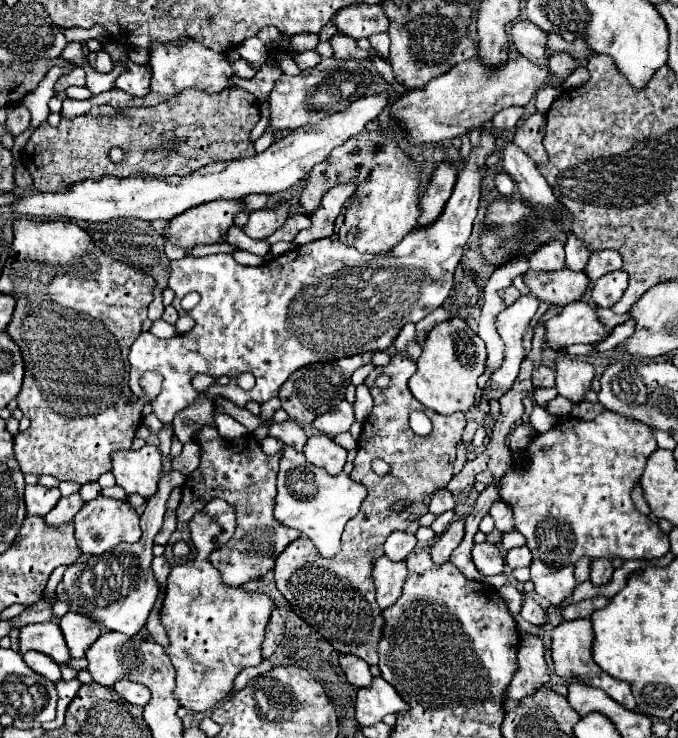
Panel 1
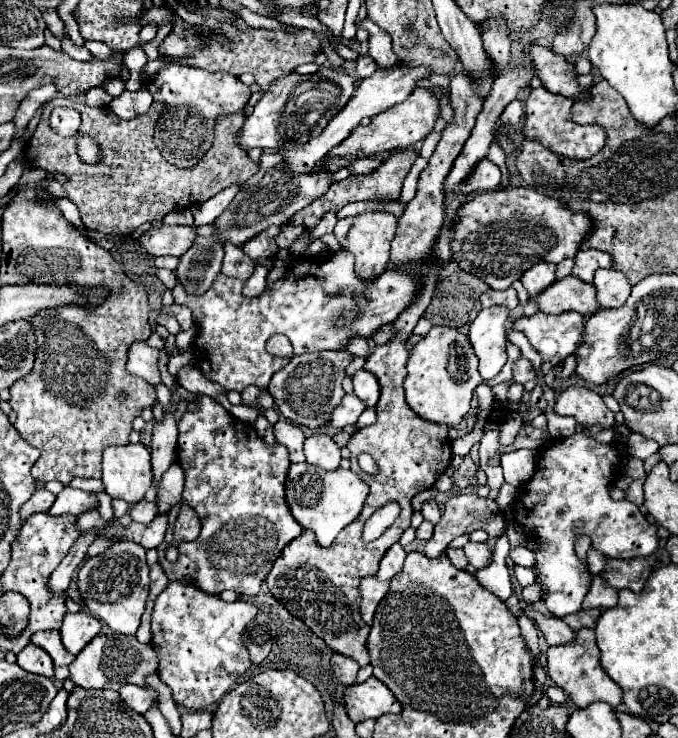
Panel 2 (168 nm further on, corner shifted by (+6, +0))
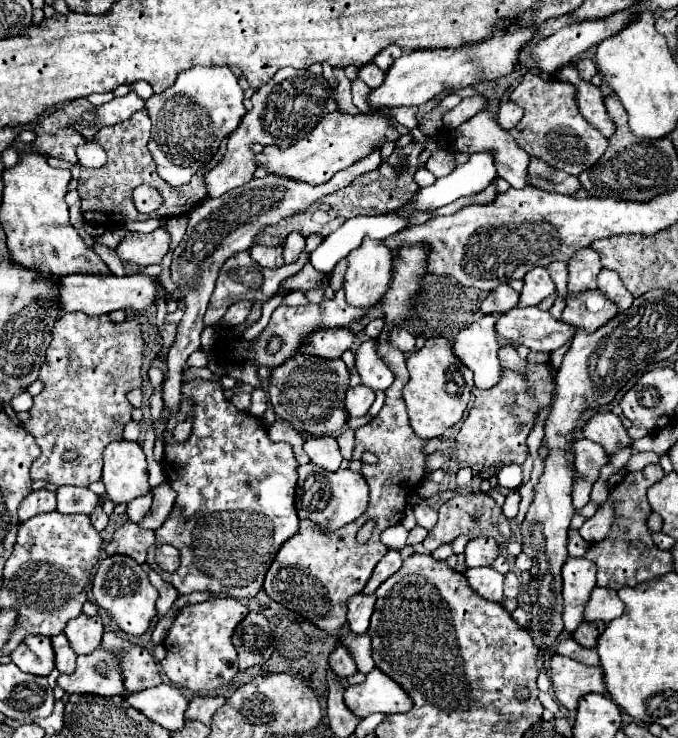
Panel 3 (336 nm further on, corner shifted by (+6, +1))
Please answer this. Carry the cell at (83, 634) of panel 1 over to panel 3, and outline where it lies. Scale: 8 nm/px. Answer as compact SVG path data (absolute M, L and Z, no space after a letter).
M78 615L76 619L70 619L66 623L64 635L70 641L70 647L74 649L76 655L84 655L84 653L92 653L96 647L100 647L102 641L102 619L98 615L88 617L88 615Z

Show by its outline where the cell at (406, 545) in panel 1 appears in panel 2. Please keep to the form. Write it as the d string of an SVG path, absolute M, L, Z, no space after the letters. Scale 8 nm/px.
M394 544L382 558L380 562L380 570L376 572L378 580L390 580L394 574L400 572L402 564L404 564L404 558L406 558L406 552L400 544Z

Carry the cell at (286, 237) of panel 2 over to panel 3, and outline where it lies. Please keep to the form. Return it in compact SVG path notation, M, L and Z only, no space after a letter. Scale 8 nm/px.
M292 231L284 243L284 261L292 263L294 259L298 259L298 253L302 249L304 249L304 235L298 235L298 231Z

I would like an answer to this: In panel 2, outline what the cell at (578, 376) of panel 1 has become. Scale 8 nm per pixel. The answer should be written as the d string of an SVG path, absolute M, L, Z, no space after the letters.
M570 386L558 394L554 410L560 416L572 416L580 428L590 430L592 426L612 428L614 426L614 412L608 410L602 402L602 398L586 388Z

